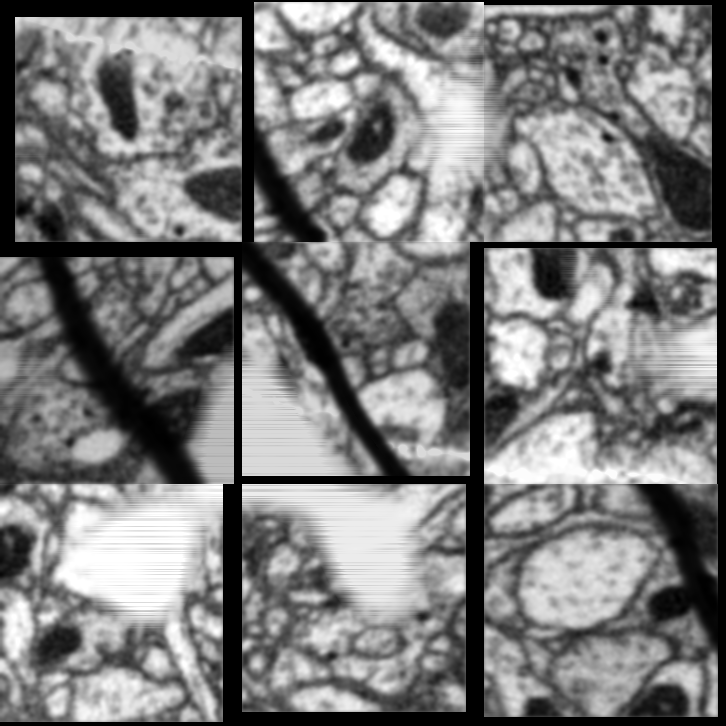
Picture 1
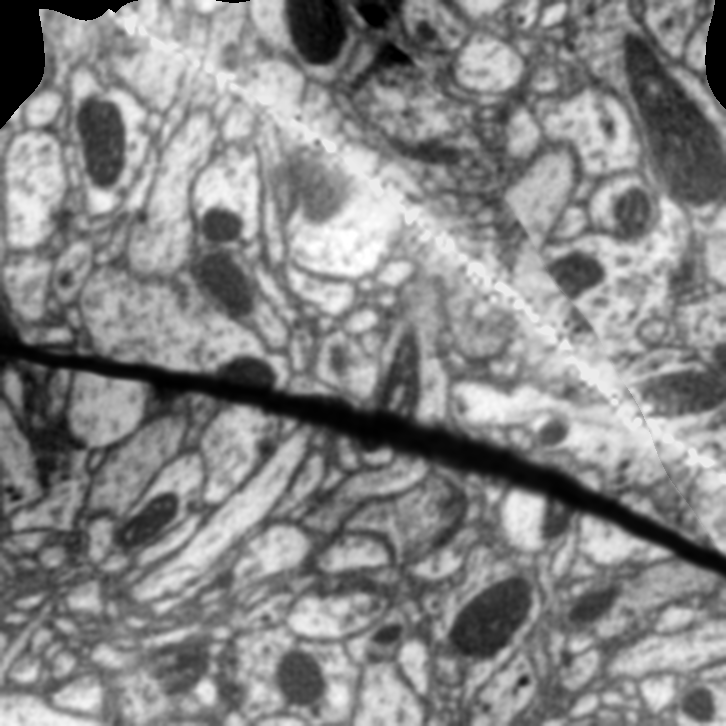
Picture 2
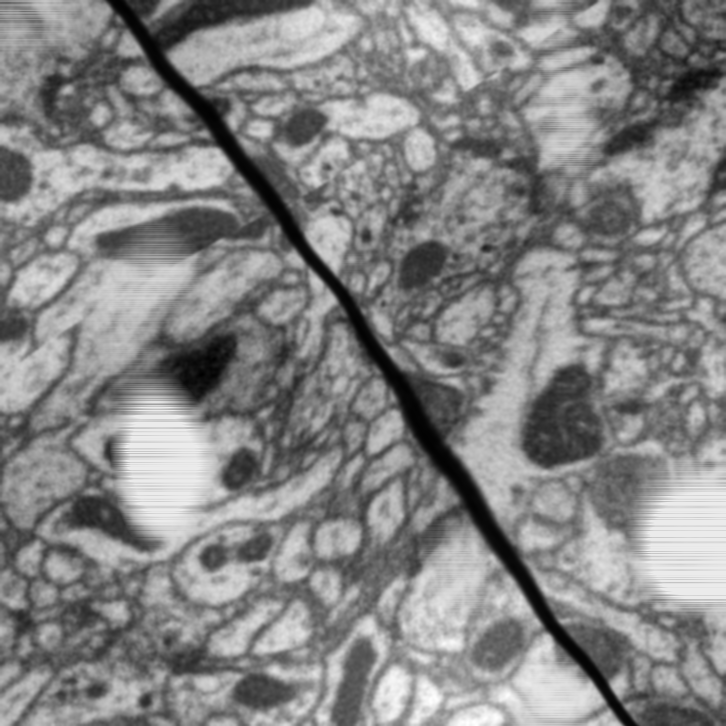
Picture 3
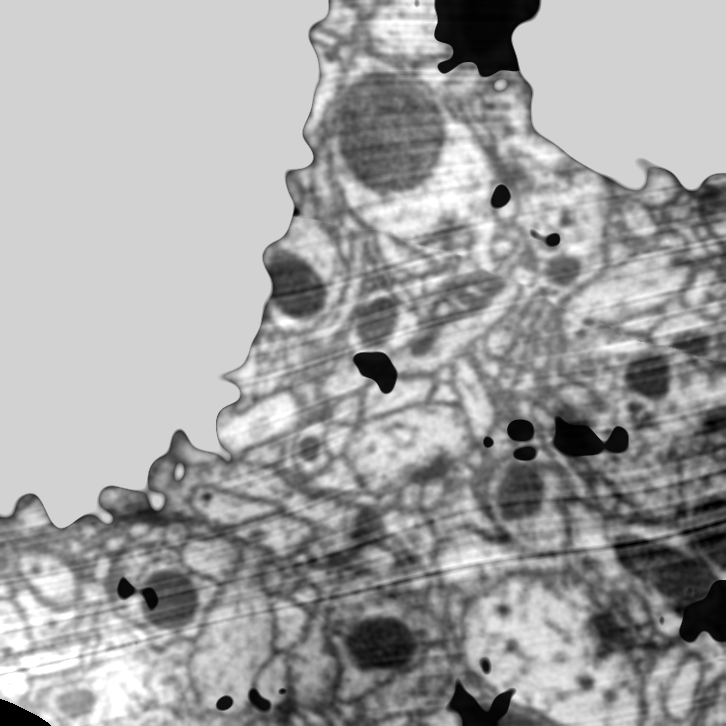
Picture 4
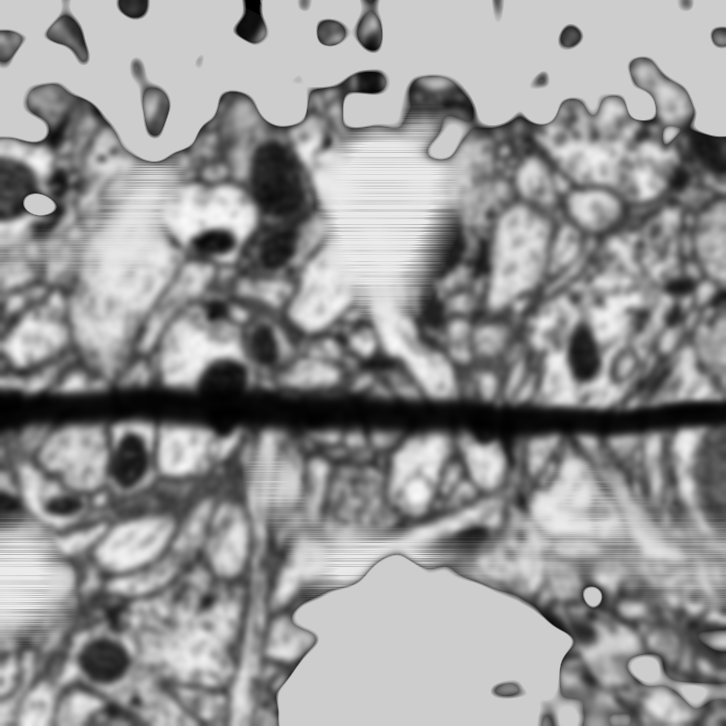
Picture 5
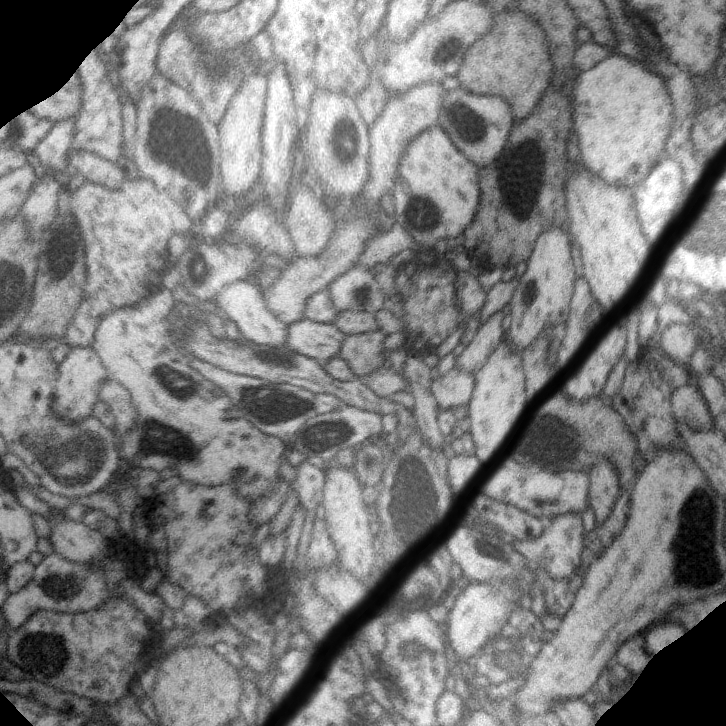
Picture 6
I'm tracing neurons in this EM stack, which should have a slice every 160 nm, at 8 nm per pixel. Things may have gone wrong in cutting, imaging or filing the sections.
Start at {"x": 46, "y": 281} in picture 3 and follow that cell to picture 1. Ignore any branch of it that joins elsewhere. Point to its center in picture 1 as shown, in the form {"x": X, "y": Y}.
{"x": 524, "y": 516}

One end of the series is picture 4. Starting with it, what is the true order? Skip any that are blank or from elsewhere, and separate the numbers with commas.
4, 2, 1, 5, 6, 3

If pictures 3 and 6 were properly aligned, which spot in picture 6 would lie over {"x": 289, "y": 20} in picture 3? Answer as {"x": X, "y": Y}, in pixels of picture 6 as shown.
{"x": 627, "y": 598}

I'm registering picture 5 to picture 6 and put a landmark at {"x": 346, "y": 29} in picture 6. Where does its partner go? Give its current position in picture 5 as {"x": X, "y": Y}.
{"x": 150, "y": 603}

